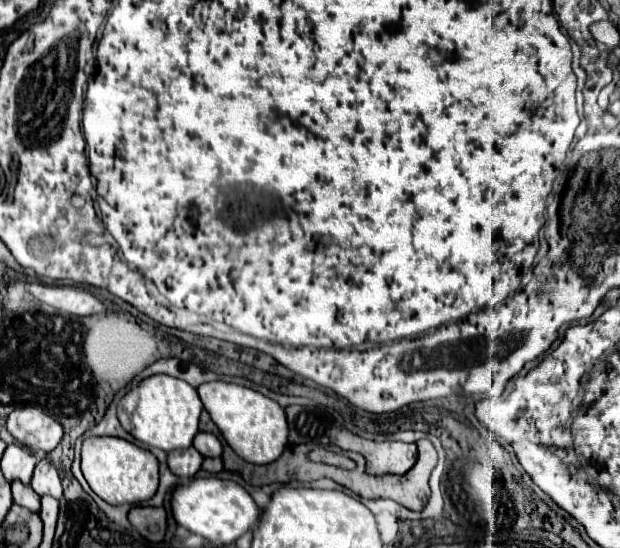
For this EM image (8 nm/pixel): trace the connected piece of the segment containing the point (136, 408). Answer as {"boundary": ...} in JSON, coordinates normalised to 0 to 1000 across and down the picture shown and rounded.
{"boundary":[[[250,682],[234,693],[227,693],[218,708],[211,708],[189,737],[189,763],[195,777],[224,807],[234,814],[260,818],[266,825],[285,821],[285,818],[305,818],[321,774],[321,755],[327,748],[327,734],[311,704],[305,704],[298,693],[269,686],[269,682]]]}

